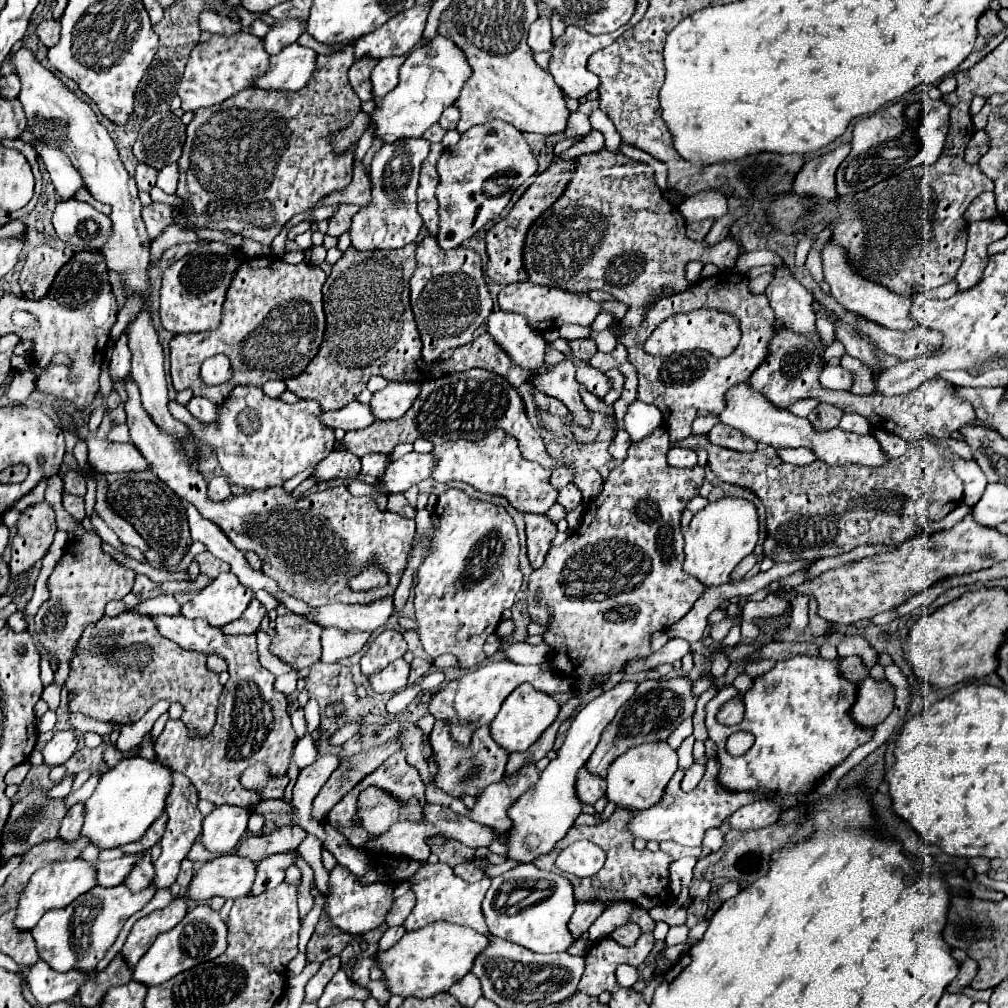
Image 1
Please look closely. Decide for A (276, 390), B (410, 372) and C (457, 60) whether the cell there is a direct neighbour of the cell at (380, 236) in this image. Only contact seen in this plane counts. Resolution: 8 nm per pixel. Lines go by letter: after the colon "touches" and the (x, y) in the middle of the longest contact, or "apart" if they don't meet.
A: apart
B: touches (382, 248)
C: touches (403, 137)

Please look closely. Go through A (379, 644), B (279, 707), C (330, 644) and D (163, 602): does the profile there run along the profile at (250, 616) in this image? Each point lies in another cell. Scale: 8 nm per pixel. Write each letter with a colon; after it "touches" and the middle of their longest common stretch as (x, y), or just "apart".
A: apart
B: touches (236, 634)
C: apart
D: apart

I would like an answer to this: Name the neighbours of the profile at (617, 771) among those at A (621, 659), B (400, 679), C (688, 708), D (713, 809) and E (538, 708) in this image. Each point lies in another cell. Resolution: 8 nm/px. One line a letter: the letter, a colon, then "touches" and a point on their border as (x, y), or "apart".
A: apart
B: apart
C: touches (631, 747)
D: touches (659, 797)
E: apart

